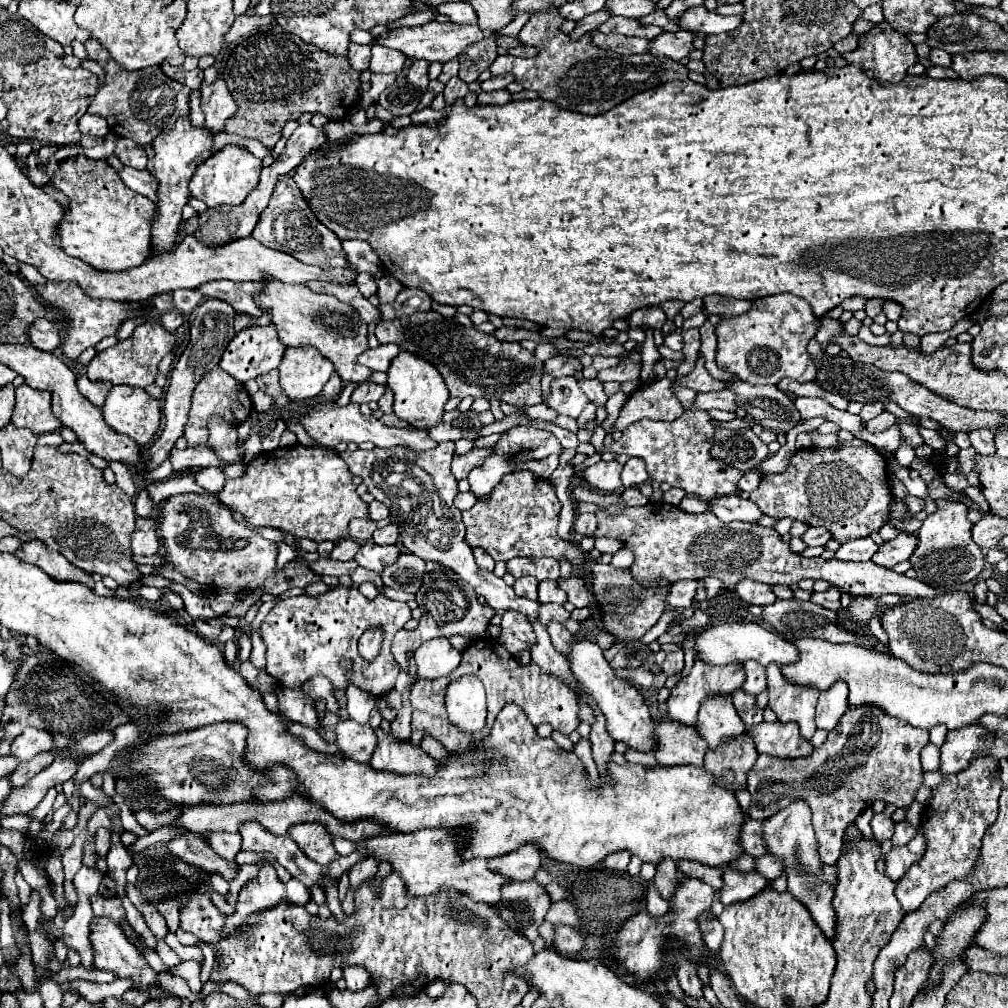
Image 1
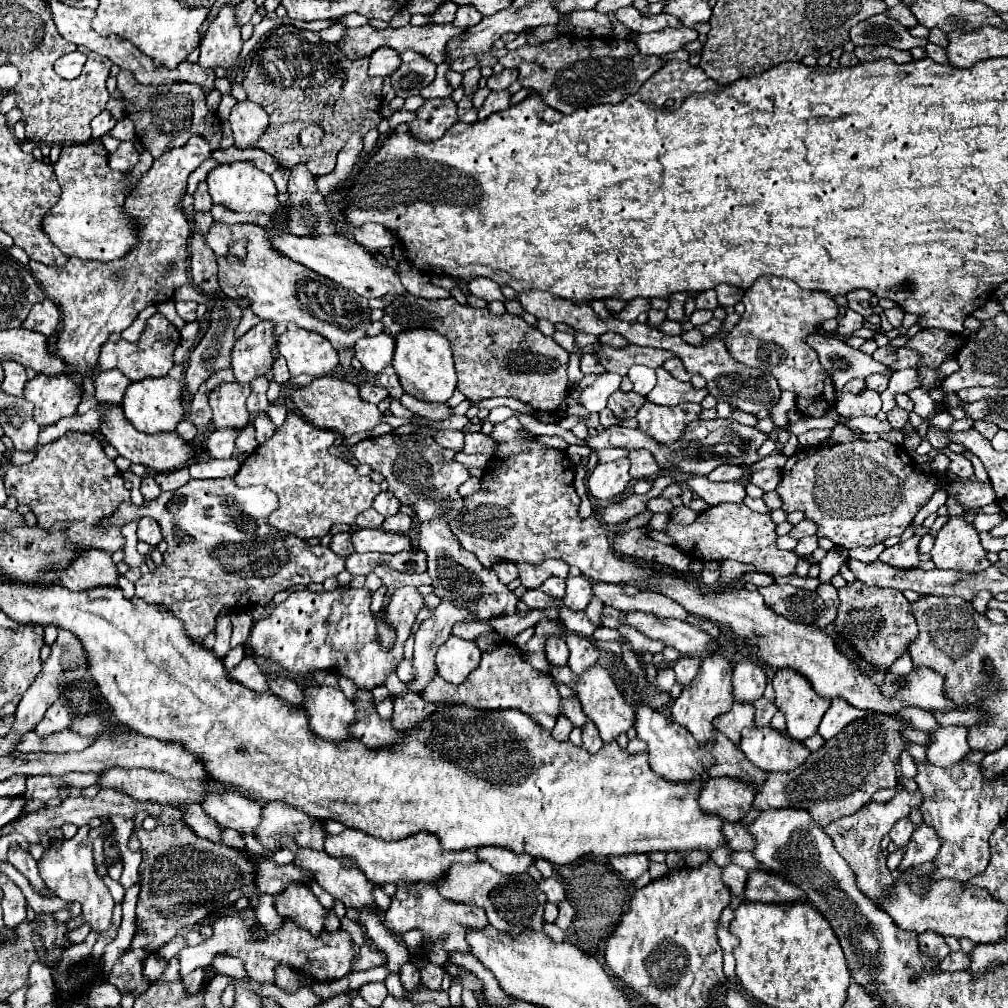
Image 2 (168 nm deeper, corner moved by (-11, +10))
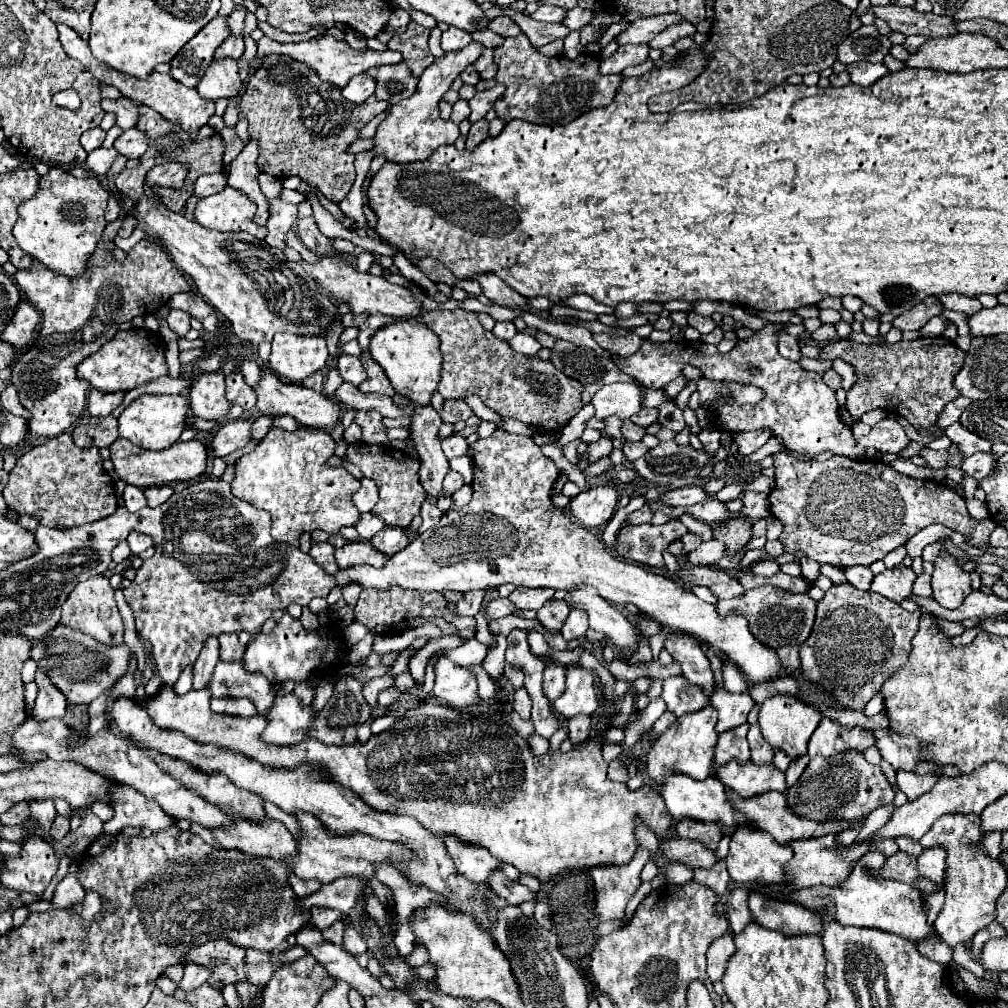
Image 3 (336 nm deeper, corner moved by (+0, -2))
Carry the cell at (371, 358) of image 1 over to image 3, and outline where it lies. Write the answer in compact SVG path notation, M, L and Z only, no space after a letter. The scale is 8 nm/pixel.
M339 355L337 357L337 371L341 373L343 381L349 381L353 385L359 385L363 383L363 379L367 377L365 371L363 371L363 365L359 361L359 357L353 357L353 355Z

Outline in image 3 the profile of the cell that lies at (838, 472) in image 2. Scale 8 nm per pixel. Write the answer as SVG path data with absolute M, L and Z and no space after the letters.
M779 451L773 455L775 459L775 489L769 493L769 505L775 519L783 523L783 533L779 541L785 553L805 553L809 559L833 565L837 569L847 569L853 565L865 565L883 559L889 551L905 545L917 531L925 529L927 525L941 523L951 531L957 531L971 539L971 547L987 551L989 535L997 527L997 523L987 517L983 521L971 519L965 499L959 491L947 487L945 483L937 481L923 481L901 475L893 471L887 463L879 459L867 461L849 461L839 455L827 461L801 461L791 457L787 451Z

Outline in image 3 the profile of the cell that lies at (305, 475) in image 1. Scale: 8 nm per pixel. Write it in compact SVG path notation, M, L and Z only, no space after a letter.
M273 427L253 453L237 461L231 489L237 497L271 513L271 535L275 541L299 547L299 537L305 531L323 529L329 535L337 535L341 527L355 525L359 521L359 511L351 501L353 493L359 489L359 479L343 467L327 465L333 451L335 441L327 431L299 427L297 431L287 433Z

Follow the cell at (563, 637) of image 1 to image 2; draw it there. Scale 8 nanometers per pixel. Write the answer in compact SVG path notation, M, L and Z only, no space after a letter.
M568 633L566 645L570 649L568 665L576 671L576 675L580 675L586 667L598 663L600 653L598 653L598 649L596 649L596 645L592 643L590 637L584 637L584 635L578 635L578 633Z

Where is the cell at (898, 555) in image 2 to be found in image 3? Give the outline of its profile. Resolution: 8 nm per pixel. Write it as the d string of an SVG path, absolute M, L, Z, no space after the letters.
M901 565L895 569L885 569L881 575L875 575L873 583L871 583L871 591L901 603L905 599L911 597L913 591L913 581L917 579L917 575L913 573L913 569Z

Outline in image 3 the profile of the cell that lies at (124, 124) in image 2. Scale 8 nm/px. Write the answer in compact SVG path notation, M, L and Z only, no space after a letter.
M127 129L123 131L123 135L115 141L115 149L121 155L127 155L131 159L141 157L147 151L147 133L139 131L139 129Z

